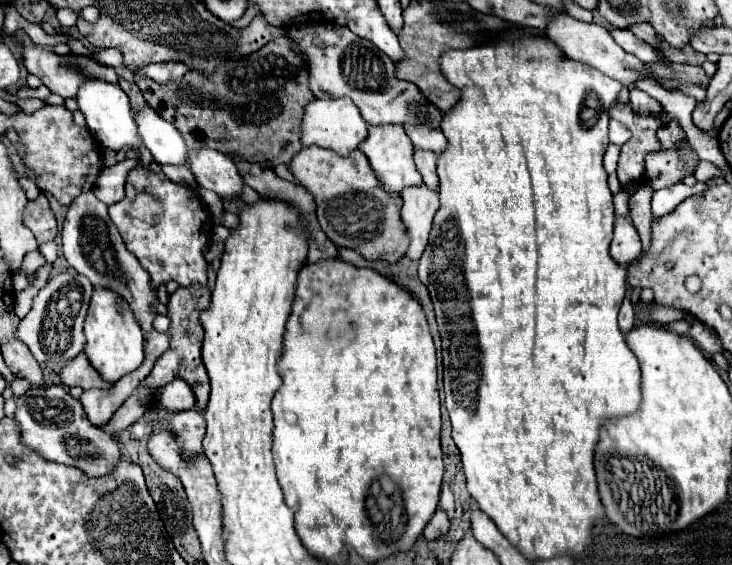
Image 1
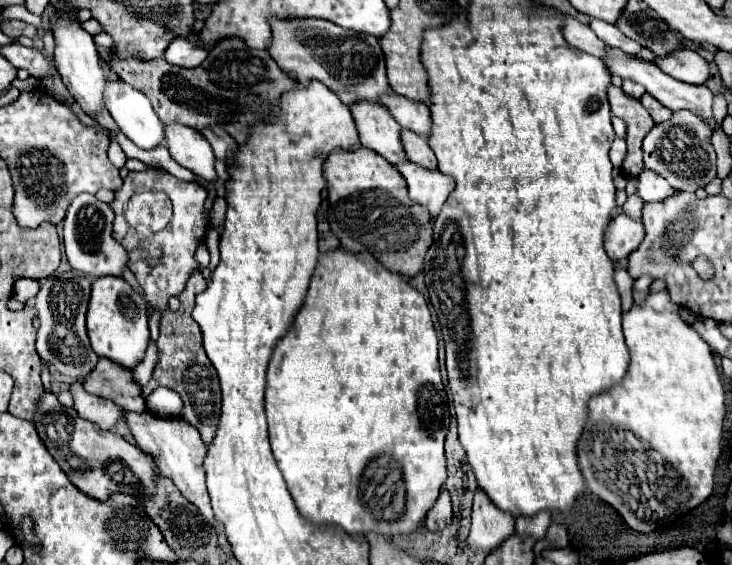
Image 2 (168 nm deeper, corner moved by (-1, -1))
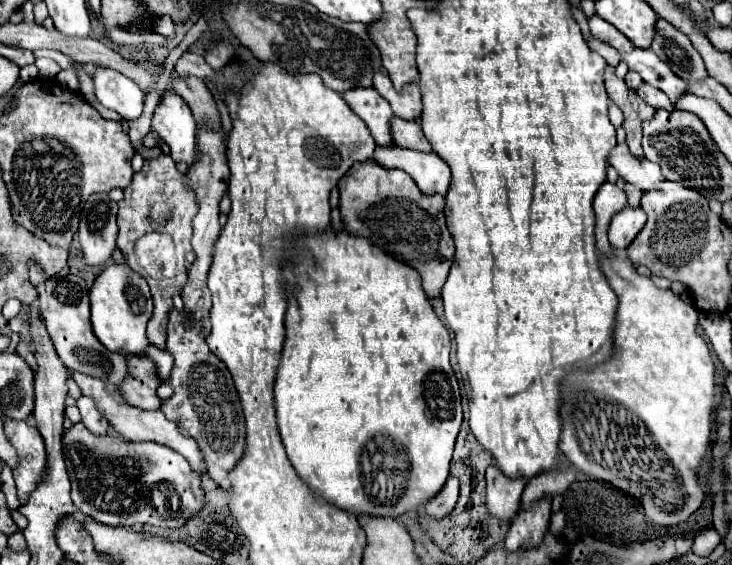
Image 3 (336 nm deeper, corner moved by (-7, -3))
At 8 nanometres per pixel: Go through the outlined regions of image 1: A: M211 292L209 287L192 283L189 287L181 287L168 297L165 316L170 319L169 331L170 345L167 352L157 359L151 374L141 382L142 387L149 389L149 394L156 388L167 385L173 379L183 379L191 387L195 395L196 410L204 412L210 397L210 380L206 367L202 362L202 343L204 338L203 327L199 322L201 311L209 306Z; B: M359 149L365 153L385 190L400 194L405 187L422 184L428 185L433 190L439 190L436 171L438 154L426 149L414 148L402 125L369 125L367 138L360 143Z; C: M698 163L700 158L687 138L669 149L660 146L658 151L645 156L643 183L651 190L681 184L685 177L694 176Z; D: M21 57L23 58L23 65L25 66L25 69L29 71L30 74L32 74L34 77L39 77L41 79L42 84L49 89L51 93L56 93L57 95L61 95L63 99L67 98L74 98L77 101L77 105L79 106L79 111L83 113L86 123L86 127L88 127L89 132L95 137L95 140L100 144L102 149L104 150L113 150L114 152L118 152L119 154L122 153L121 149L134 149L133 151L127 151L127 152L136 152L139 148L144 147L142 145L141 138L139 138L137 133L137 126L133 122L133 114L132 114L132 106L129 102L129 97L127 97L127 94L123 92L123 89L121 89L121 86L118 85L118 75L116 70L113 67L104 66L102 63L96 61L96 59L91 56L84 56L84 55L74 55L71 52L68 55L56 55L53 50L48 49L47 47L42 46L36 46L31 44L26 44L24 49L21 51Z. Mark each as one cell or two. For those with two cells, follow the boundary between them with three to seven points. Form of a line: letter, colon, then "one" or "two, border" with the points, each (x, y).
A: one
B: two, border (414, 148), (414, 167), (423, 183)
C: one
D: two, border (117, 83), (96, 75), (88, 75), (80, 82), (74, 98)

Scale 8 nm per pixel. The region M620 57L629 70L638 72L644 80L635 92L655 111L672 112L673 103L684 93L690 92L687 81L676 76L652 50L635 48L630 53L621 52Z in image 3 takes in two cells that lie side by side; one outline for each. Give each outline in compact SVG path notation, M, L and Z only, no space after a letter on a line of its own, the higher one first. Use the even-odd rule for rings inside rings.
M635 48L630 53L621 52L620 57L621 62L628 65L629 70L638 72L644 83L667 94L672 103L675 103L684 93L690 92L687 81L676 76L663 60L655 56L652 50Z
M643 83L635 92L640 95L640 98L641 100L644 100L644 103L648 103L655 111L663 110L672 112L673 103L668 99L668 95L664 94L660 89L655 88L648 83Z

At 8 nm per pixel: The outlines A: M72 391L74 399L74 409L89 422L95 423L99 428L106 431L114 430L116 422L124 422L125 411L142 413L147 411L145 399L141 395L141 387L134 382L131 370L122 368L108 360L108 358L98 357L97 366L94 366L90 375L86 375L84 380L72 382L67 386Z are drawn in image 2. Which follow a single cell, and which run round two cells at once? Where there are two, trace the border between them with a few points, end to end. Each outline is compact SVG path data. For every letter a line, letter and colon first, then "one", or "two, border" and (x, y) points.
A: two, border (81, 381), (81, 385), (89, 393), (110, 399), (124, 411)

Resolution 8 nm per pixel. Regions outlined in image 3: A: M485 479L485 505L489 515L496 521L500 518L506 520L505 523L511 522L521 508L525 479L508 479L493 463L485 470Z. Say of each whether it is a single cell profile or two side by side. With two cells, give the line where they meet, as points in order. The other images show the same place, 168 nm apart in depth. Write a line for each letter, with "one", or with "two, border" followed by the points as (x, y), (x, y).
A: one

